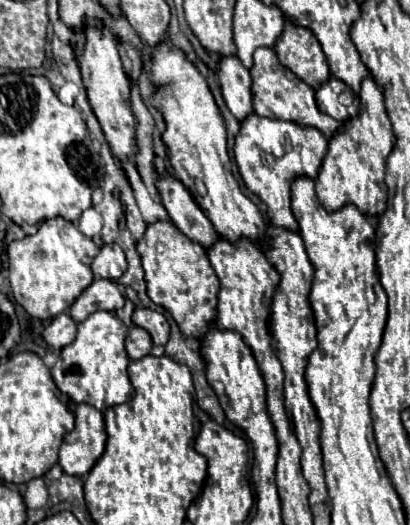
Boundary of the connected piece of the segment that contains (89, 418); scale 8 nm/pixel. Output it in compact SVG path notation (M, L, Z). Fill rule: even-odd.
M79 404L75 410L75 430L65 436L59 448L59 466L69 476L87 476L103 454L105 442L107 432L103 412L89 404Z

